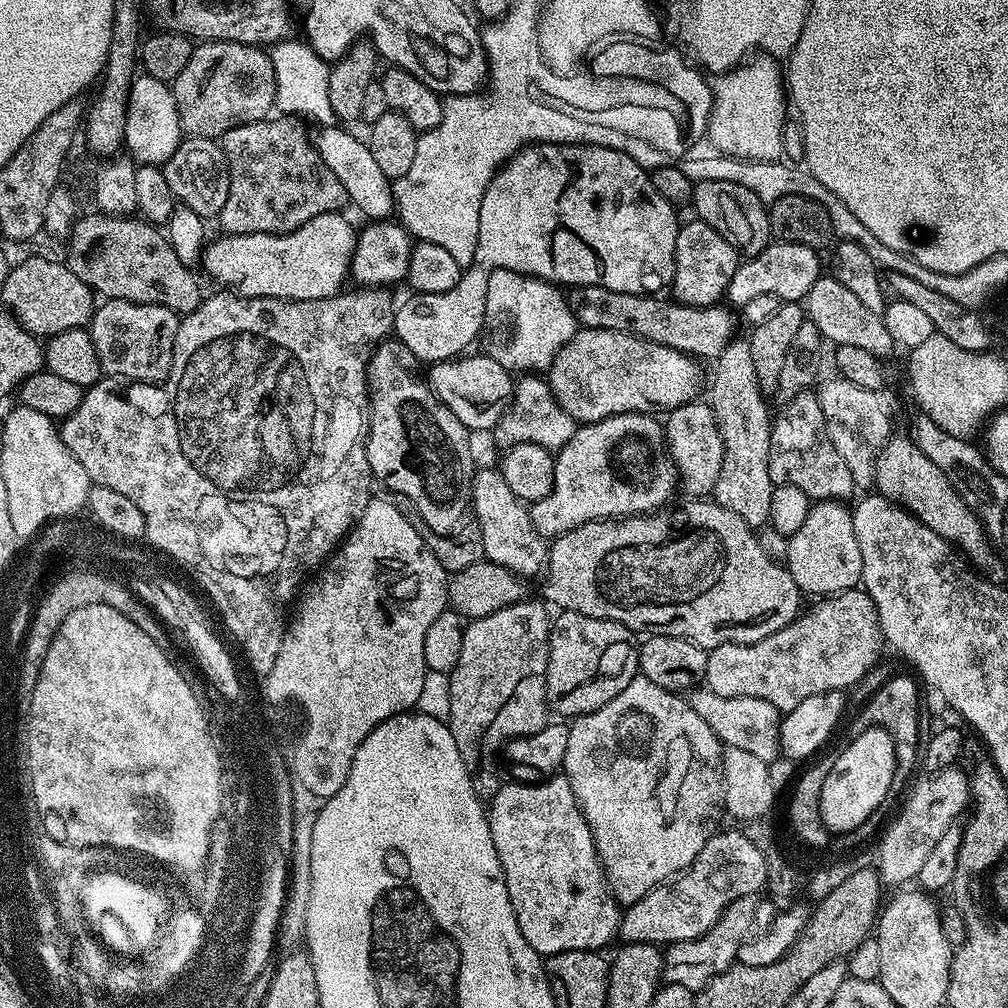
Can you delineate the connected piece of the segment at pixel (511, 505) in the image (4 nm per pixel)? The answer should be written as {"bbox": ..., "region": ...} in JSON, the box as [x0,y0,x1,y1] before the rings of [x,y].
{"bbox":[470,467,549,577],"region":[[[495,467],[475,469],[472,478],[470,497],[471,515],[476,515],[476,524],[480,527],[480,544],[484,547],[483,559],[498,566],[506,566],[515,576],[539,577],[548,563],[549,545],[545,537],[540,536],[532,525],[529,505],[516,497],[514,490],[506,486]]]}

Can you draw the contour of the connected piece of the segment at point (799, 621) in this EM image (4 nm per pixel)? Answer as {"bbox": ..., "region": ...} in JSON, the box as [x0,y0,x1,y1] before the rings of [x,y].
{"bbox":[704,587,882,713],"region":[[[859,587],[848,589],[847,592],[841,592],[834,596],[821,599],[812,609],[801,611],[794,622],[790,622],[782,630],[778,630],[774,634],[770,634],[770,638],[762,638],[762,642],[754,642],[753,644],[723,644],[708,652],[708,661],[706,662],[706,674],[704,675],[704,684],[714,694],[718,694],[722,698],[734,698],[735,696],[749,696],[750,698],[762,698],[766,702],[770,702],[781,713],[794,710],[794,706],[798,706],[798,702],[802,702],[802,698],[810,698],[814,694],[822,694],[823,692],[838,692],[848,690],[851,684],[856,684],[872,667],[876,664],[876,659],[880,656],[880,644],[882,648],[882,637],[880,634],[880,623],[878,622],[878,610],[874,606],[874,602],[868,596],[868,593]]]}

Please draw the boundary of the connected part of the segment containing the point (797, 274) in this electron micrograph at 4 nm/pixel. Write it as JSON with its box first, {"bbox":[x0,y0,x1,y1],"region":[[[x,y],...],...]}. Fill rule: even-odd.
{"bbox":[726,243,822,305],"region":[[[769,243],[756,256],[747,257],[737,268],[734,278],[726,293],[729,305],[748,304],[759,296],[777,296],[780,302],[800,302],[807,297],[810,286],[822,274],[817,249],[807,248],[801,244]]]}

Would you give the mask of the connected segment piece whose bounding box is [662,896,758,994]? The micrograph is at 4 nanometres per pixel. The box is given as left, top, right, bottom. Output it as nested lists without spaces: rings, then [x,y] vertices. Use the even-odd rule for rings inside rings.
[[[756,896],[738,898],[726,906],[722,918],[706,934],[693,940],[667,945],[664,952],[664,984],[686,986],[693,994],[707,986],[718,974],[737,963],[742,945],[749,939],[752,926],[756,923],[758,900]]]

